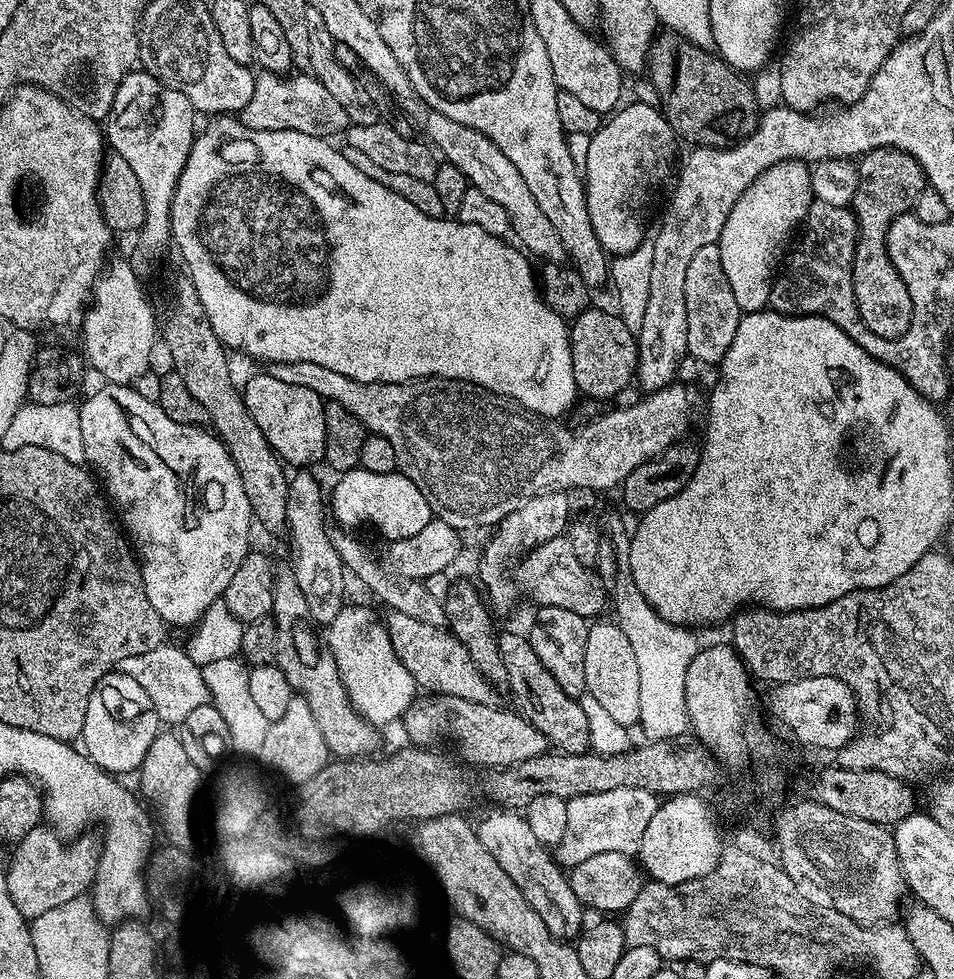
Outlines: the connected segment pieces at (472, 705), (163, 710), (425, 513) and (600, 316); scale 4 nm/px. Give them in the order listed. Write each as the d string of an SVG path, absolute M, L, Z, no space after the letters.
M432 694L429 700L413 699L412 705L404 711L402 725L411 743L416 746L428 746L440 736L445 728L448 732L457 732L469 752L482 764L489 764L489 769L509 768L526 762L526 758L541 756L549 751L550 741L524 717L519 711L503 712L492 709L491 703L479 704L469 700L460 700L456 696Z
M171 642L160 644L154 650L146 650L146 654L134 654L134 658L122 658L118 668L134 678L142 690L146 690L150 702L154 702L158 718L165 725L179 726L190 710L198 710L198 706L209 703L202 668L190 660L183 647L175 648Z
M351 468L337 480L340 481L337 482L336 489L330 492L330 512L334 520L336 515L336 520L340 523L337 525L345 529L356 530L352 528L360 528L363 524L373 524L385 536L385 541L391 542L402 538L414 538L414 534L426 530L426 526L434 518L432 507L423 490L398 470L390 474L370 474L370 470L365 468Z
M590 306L571 321L568 337L577 393L584 395L585 392L592 400L608 400L618 395L628 383L633 383L636 365L640 363L636 333L628 329L615 311L603 312Z

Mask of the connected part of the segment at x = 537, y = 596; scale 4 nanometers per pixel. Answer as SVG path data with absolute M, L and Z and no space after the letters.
M567 535L557 536L556 539L539 544L523 557L524 565L520 568L519 583L528 591L533 605L562 606L562 610L574 610L574 614L582 614L585 618L596 618L600 611L606 608L606 587L597 577L595 571L584 568L574 554Z

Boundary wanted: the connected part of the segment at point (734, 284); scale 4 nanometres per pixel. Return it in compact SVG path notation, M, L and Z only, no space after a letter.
M783 160L761 172L734 202L718 243L722 270L726 270L726 282L734 290L741 313L768 308L772 282L785 255L784 243L795 228L797 231L803 225L813 199L809 165L799 160Z

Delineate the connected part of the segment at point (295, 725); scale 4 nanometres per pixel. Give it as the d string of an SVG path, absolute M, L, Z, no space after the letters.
M289 695L286 710L268 725L266 738L262 738L258 760L261 760L278 779L285 780L288 786L306 782L306 778L314 778L318 770L329 764L330 753L326 746L326 738L322 738L322 730L318 730L318 721L314 718L314 710L310 710L310 702L304 696Z

